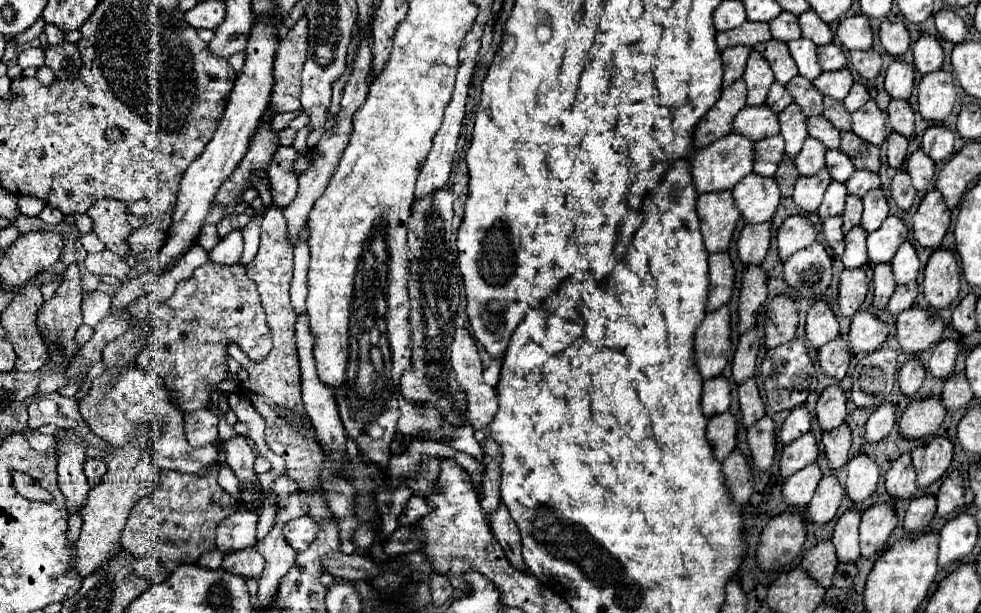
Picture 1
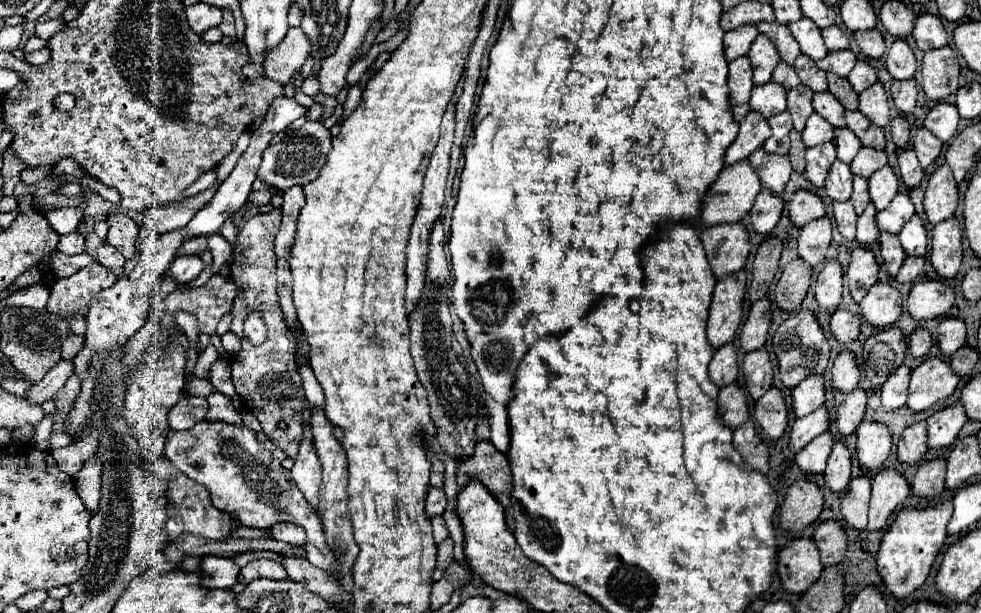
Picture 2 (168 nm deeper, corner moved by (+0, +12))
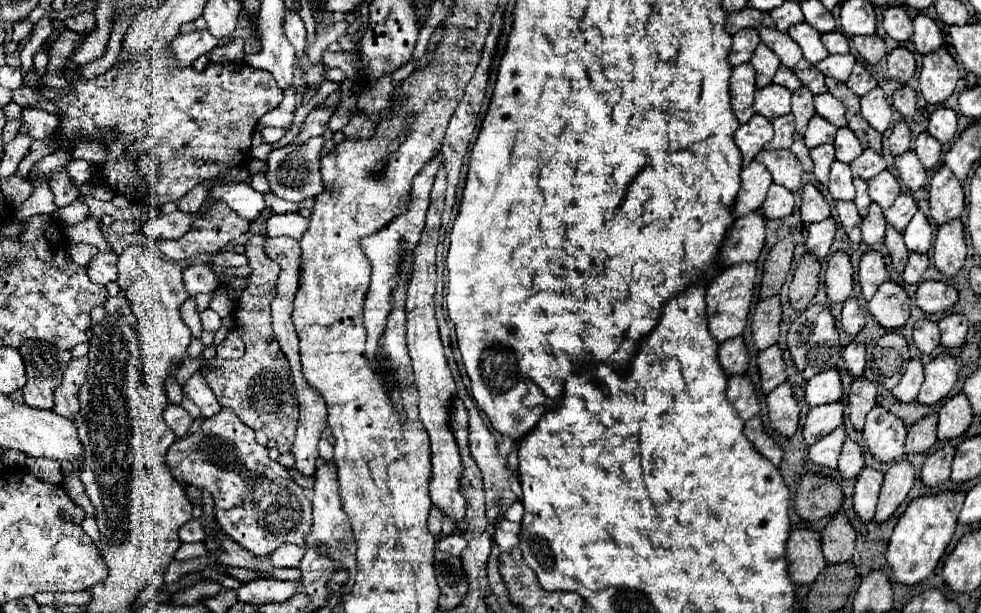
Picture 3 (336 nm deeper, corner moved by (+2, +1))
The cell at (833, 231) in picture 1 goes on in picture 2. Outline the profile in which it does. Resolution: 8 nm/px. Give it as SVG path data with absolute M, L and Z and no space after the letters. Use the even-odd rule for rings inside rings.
M834 201L832 203L832 209L834 209L834 219L838 223L838 231L842 233L844 239L848 241L854 241L856 239L856 211L852 207L850 201Z

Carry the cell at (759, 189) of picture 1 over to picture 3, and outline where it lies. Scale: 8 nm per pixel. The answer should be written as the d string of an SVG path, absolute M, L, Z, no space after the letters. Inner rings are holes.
M762 150L756 156L756 162L764 164L770 170L776 184L788 188L790 192L798 192L800 176L804 170L790 150Z

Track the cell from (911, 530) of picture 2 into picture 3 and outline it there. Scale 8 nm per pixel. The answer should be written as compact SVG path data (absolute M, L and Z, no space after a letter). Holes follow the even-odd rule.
M944 492L936 496L920 496L908 504L904 514L898 518L898 524L890 536L886 550L886 560L892 570L892 578L898 584L910 588L926 580L928 574L936 568L954 534L956 514L962 510L962 502L962 492Z

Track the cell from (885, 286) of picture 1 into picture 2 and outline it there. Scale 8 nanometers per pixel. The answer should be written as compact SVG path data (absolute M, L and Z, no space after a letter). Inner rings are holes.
M880 233L880 253L882 259L888 267L888 273L892 277L896 277L898 269L902 267L906 253L902 251L902 245L898 243L898 235L890 235L890 233Z

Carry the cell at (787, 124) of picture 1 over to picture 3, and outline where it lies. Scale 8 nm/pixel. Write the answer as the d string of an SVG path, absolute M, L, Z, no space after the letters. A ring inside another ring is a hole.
M800 88L796 92L792 92L792 114L794 114L794 124L796 124L796 132L804 134L808 120L816 114L814 112L814 104L812 104L812 92L808 88Z

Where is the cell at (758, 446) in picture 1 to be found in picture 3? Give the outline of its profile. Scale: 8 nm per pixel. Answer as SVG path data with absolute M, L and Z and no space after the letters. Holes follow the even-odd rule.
M782 382L776 390L766 396L766 408L772 428L780 434L790 438L798 428L798 404L792 396L792 386Z

